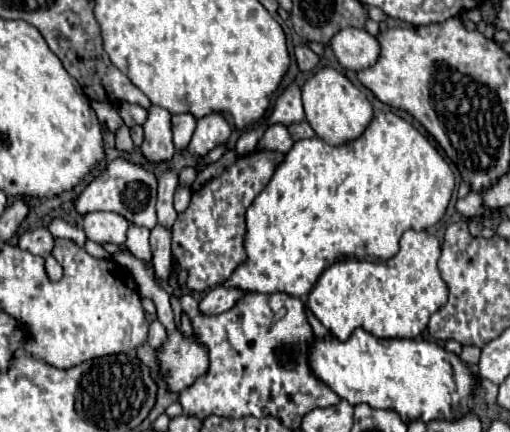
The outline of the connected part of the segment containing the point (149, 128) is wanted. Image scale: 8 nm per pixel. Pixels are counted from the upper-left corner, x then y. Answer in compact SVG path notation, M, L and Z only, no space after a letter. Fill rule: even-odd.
M151 105L147 111L149 115L143 125L145 141L141 151L149 161L169 161L175 151L171 141L171 113L157 105Z

